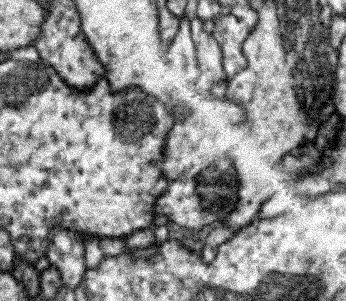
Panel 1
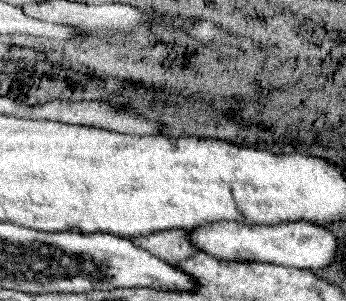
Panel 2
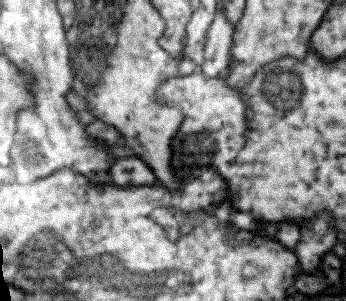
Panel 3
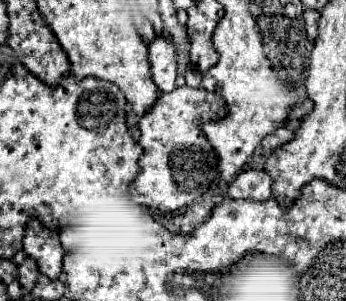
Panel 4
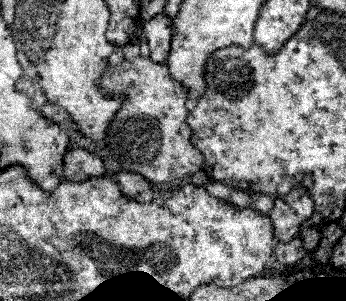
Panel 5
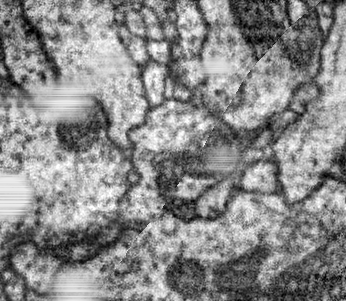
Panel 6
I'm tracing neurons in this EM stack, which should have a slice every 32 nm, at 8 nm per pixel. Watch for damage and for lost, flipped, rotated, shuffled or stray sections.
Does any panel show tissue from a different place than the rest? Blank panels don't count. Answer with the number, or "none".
2

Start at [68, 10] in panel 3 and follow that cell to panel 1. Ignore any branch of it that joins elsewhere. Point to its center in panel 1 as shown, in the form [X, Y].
[340, 24]

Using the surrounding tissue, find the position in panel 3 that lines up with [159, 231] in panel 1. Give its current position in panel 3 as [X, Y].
[224, 212]

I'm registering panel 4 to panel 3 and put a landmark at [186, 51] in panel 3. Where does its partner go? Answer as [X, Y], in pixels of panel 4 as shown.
[193, 64]

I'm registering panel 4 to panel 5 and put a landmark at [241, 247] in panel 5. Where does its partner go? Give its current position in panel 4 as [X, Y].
[97, 282]

